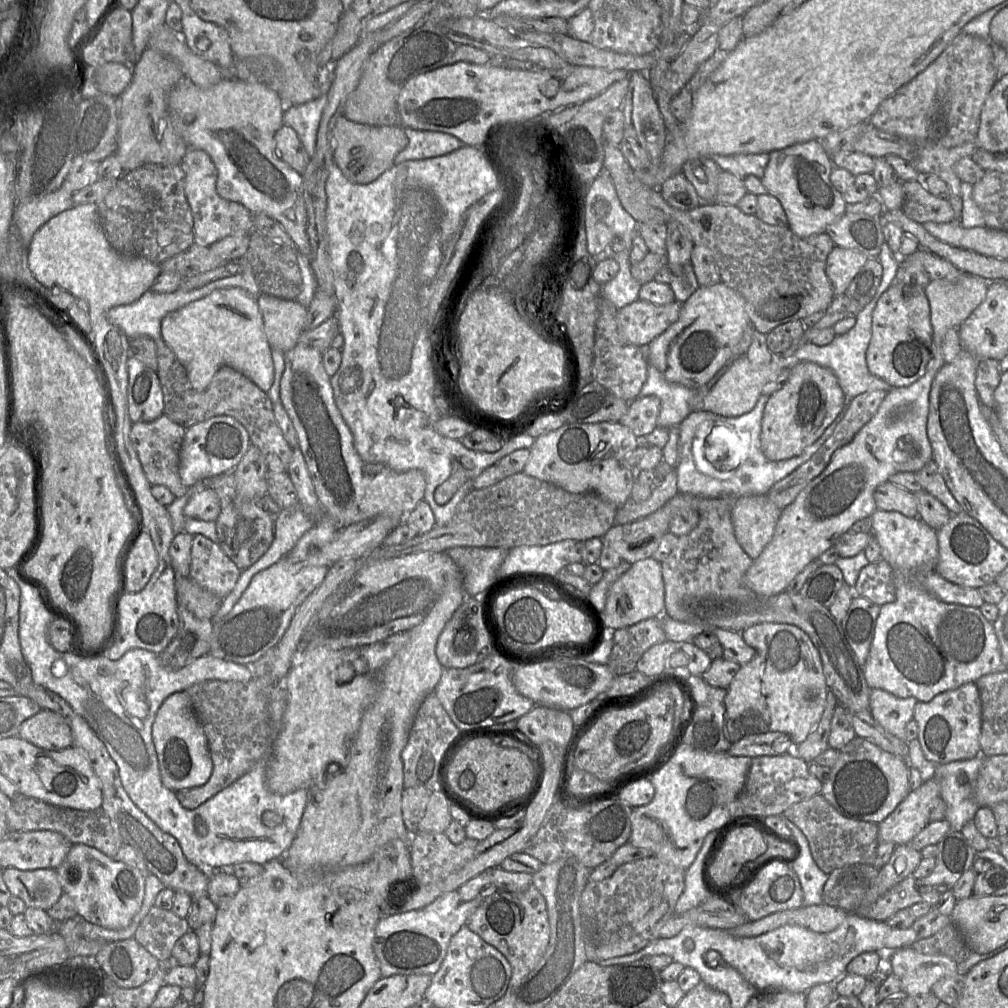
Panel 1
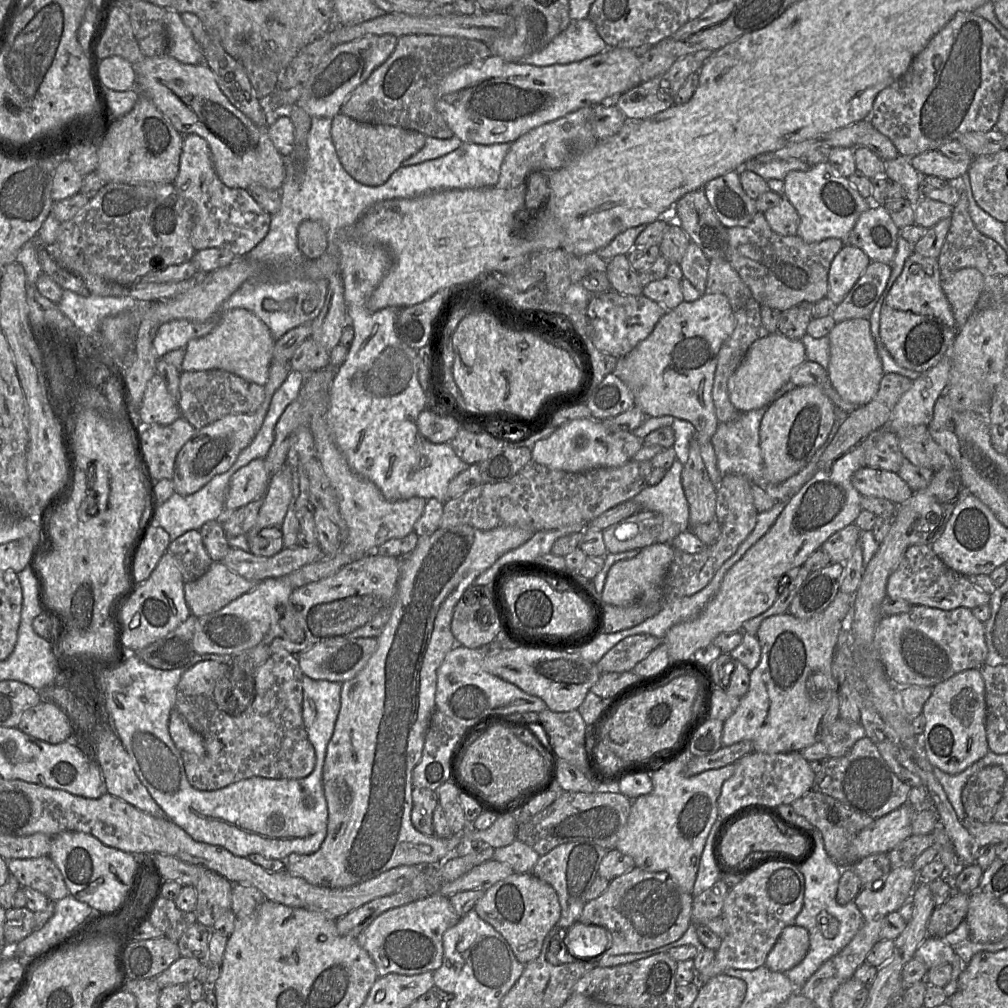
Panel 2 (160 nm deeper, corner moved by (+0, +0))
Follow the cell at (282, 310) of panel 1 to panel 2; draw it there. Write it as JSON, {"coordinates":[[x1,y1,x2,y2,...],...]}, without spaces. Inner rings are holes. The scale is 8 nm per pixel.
{"coordinates":[[272,360,268,381,264,385,265,398,255,412,228,414,209,425,196,429,194,435,179,451,175,461,171,480,176,493,183,496,191,495,200,490,214,476,226,472,233,465,240,452,253,441,260,430,273,395,283,384,291,370,290,362]]}

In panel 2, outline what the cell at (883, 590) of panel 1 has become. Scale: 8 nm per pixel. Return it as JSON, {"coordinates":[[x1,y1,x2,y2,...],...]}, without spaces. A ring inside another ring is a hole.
{"coordinates":[[915,545,904,553,898,567,890,575,886,595,905,600,913,606,923,605,943,610,969,609,990,603,991,595,974,586,966,576,952,570,936,555,931,545]]}

